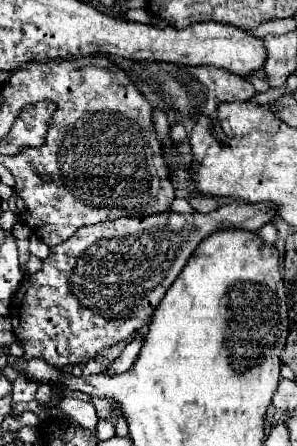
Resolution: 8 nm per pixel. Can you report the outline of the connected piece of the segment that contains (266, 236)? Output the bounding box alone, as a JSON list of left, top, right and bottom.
[257,223,277,243]

